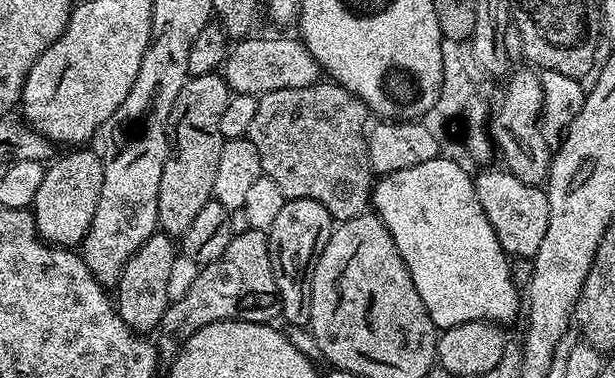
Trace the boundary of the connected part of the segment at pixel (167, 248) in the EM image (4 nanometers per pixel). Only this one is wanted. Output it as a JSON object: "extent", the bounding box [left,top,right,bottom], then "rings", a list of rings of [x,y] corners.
{"extent":[116,232,175,336],"rings":[[[155,232],[144,244],[140,244],[139,250],[124,264],[116,285],[118,315],[143,336],[157,331],[164,312],[171,304],[172,300],[168,296],[168,276],[172,273],[175,257],[175,239],[166,233]]]}

